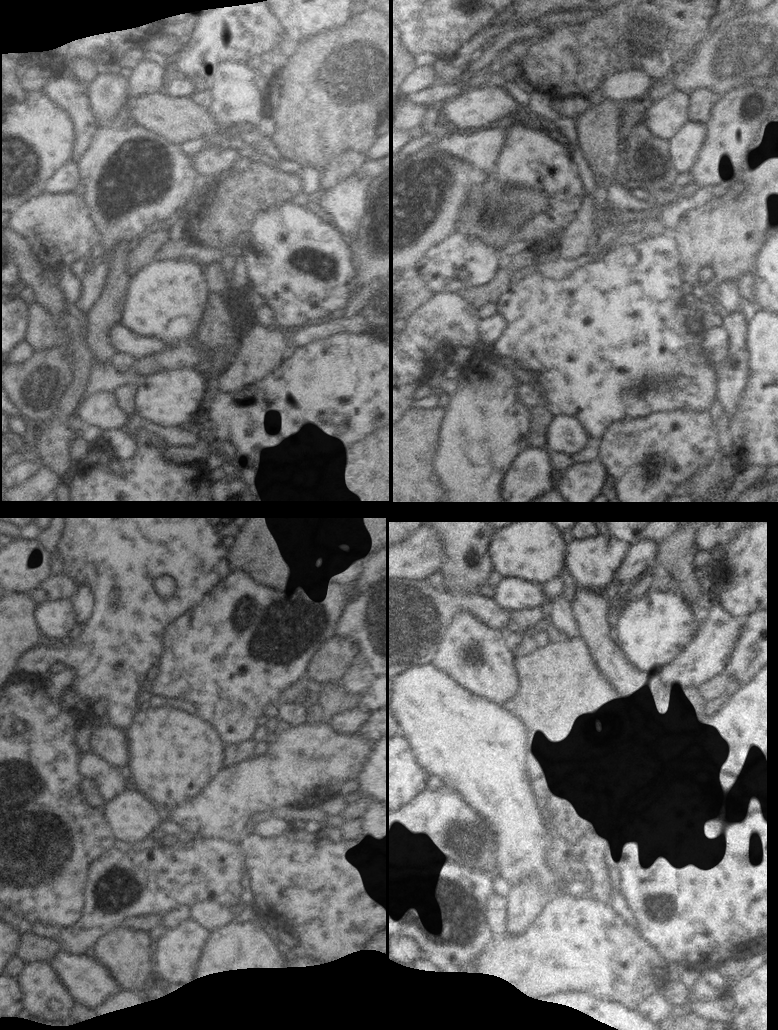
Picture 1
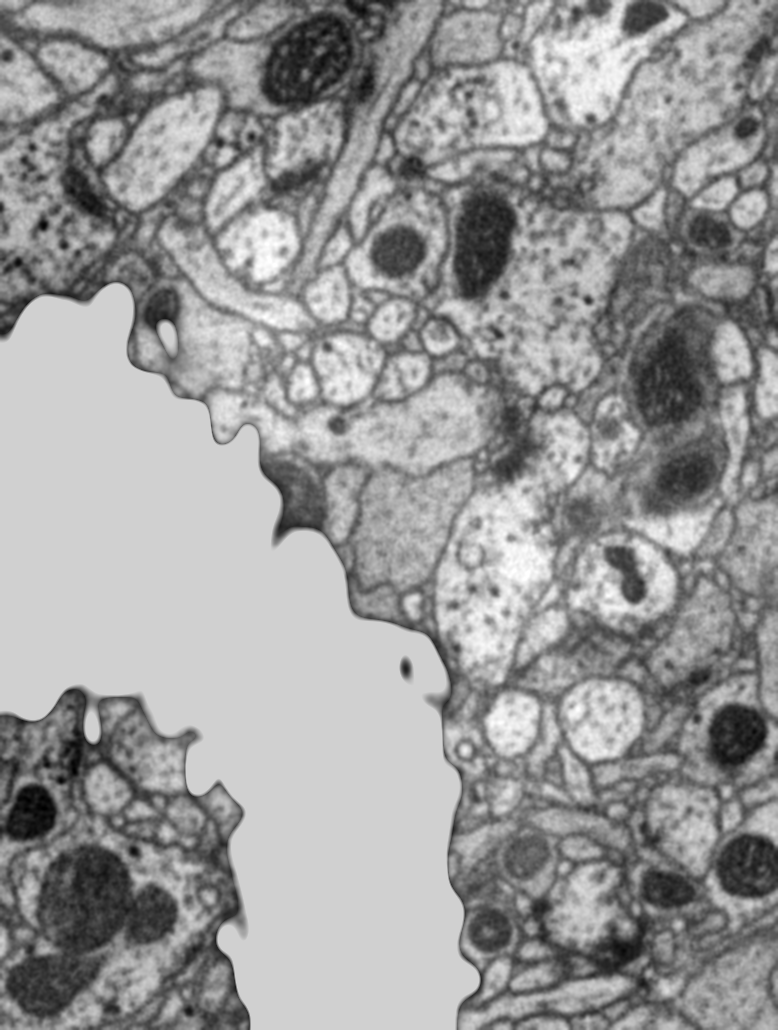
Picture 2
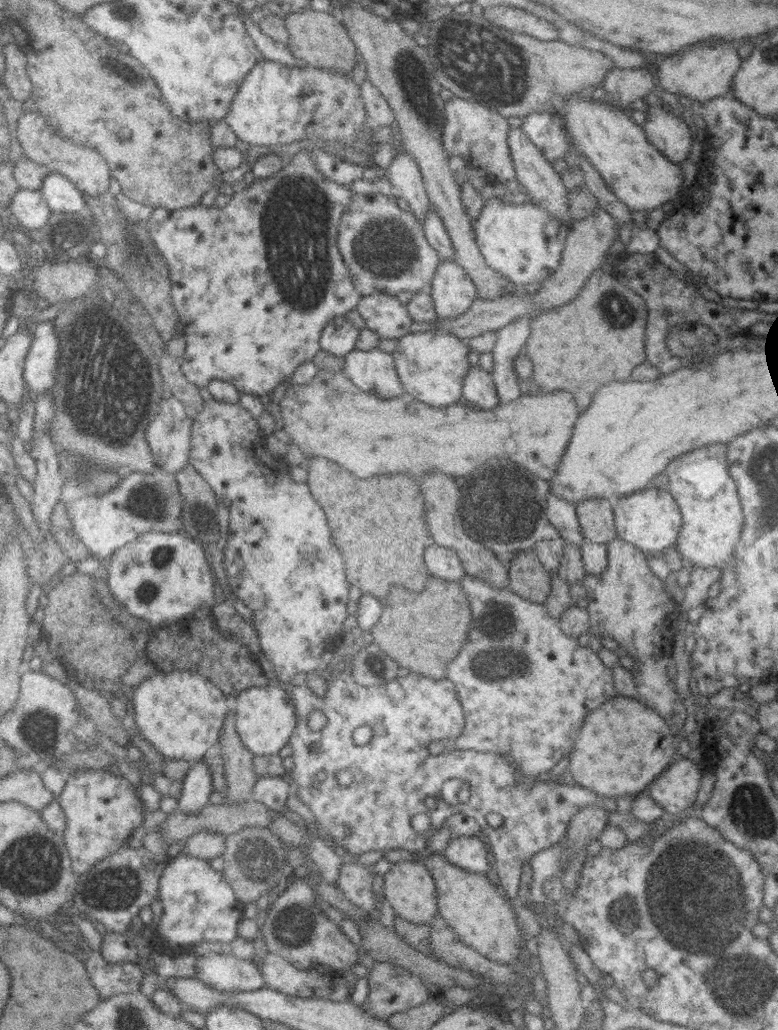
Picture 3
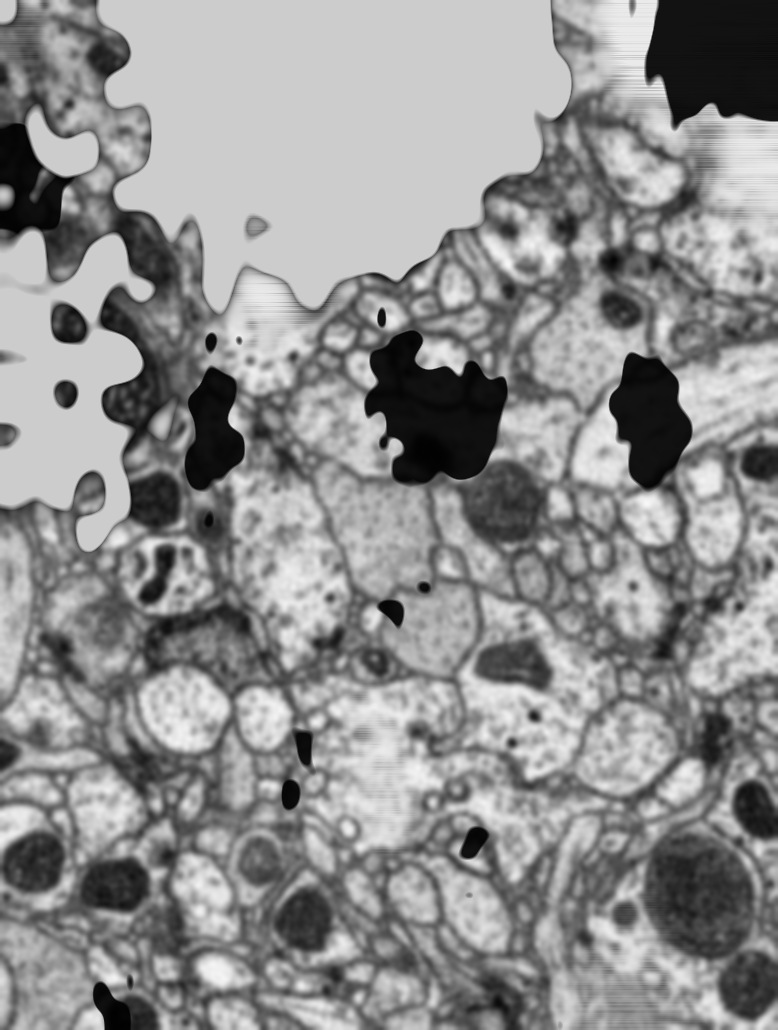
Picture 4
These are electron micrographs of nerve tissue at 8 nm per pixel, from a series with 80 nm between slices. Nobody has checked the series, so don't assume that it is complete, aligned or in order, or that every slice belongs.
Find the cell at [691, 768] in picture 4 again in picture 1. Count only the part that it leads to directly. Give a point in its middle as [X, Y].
[132, 817]

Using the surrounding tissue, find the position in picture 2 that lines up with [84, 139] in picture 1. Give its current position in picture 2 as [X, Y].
[774, 790]

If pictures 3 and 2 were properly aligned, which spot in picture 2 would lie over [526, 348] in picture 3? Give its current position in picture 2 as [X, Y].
[251, 348]

